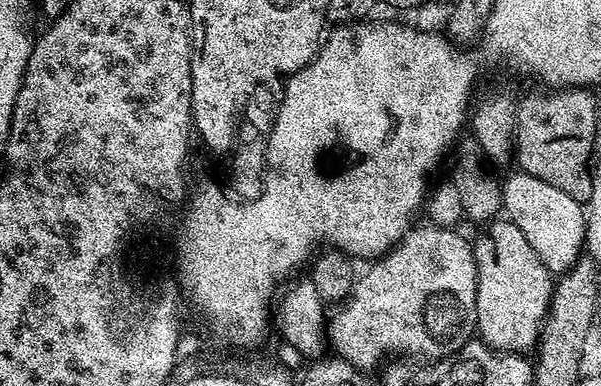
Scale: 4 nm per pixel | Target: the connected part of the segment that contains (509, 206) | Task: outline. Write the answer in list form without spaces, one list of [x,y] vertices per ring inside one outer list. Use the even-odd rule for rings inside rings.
[[[514,171],[509,178],[504,178],[501,187],[501,204],[508,220],[523,231],[531,251],[549,268],[550,274],[562,275],[583,257],[585,248],[585,209],[582,202],[571,199],[559,187],[535,179],[535,175]]]

